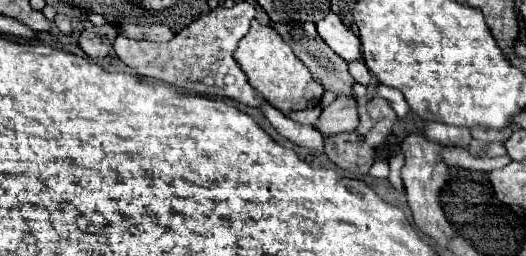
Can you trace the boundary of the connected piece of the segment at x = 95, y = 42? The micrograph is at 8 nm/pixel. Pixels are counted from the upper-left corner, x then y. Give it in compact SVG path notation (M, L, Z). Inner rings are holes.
M102 24L102 26L88 26L80 34L80 48L86 52L90 58L104 58L112 50L112 44L118 36L118 28L112 24Z

